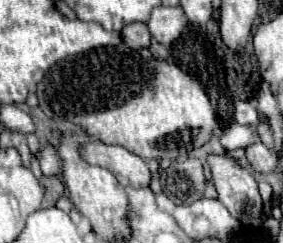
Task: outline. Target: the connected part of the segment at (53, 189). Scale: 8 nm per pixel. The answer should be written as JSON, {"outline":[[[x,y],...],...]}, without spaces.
{"outline":[[[42,177],[42,185],[46,187],[46,195],[42,201],[42,207],[52,207],[62,195],[64,195],[64,185],[58,177]]]}

